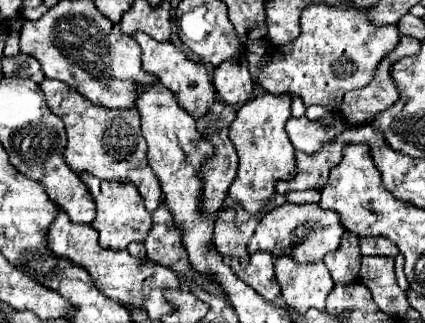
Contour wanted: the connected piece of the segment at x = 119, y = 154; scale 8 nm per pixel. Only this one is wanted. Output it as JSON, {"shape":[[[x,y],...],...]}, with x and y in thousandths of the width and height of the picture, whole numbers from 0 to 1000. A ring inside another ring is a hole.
{"shape":[[[104,241],[94,272],[104,279],[113,334],[132,347],[132,359],[141,359],[155,384],[155,508],[174,533],[212,533],[240,557],[292,557],[320,570],[348,656],[362,656],[381,619],[381,582],[344,502],[344,433],[329,409],[329,353],[315,334],[264,341],[235,322],[216,322],[207,303],[141,248]]]}

